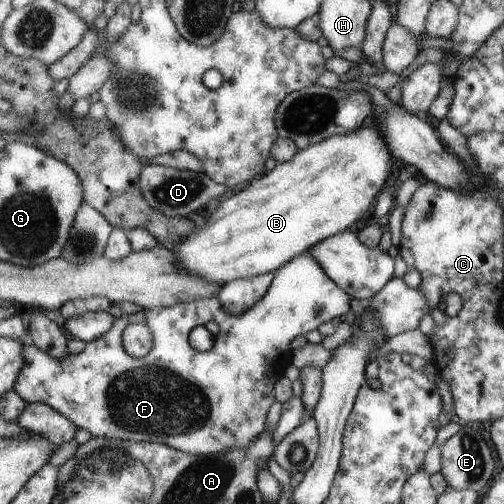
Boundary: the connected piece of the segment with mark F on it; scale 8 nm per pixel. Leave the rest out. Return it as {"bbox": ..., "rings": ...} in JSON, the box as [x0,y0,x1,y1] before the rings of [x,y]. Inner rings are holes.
{"bbox":[14,252,350,455],"rings":[[[308,252],[301,253],[296,257],[293,257],[291,261],[287,261],[284,265],[281,265],[279,269],[275,269],[272,273],[272,281],[269,288],[265,291],[265,294],[257,301],[253,303],[251,308],[248,308],[240,315],[230,315],[221,303],[218,302],[217,297],[205,297],[204,299],[197,299],[196,301],[188,303],[177,303],[176,305],[163,308],[142,309],[133,314],[123,313],[116,323],[111,327],[111,330],[107,334],[100,336],[98,339],[89,341],[87,348],[78,355],[67,355],[65,358],[51,357],[49,353],[45,352],[41,347],[33,345],[30,342],[25,344],[23,356],[25,359],[23,368],[20,370],[17,382],[14,389],[28,402],[38,403],[42,402],[52,406],[57,412],[64,414],[74,425],[78,428],[85,428],[89,431],[91,436],[103,437],[103,438],[118,438],[119,440],[133,440],[135,442],[150,442],[159,443],[178,451],[190,454],[190,455],[216,455],[223,453],[224,450],[229,449],[245,449],[249,447],[254,439],[259,437],[261,432],[266,428],[265,417],[269,406],[273,402],[273,384],[279,380],[282,375],[283,368],[290,364],[289,358],[289,342],[297,336],[307,334],[310,330],[315,330],[322,322],[327,322],[331,318],[338,316],[342,318],[349,310],[350,296],[346,291],[341,289],[333,282],[332,279],[324,273],[324,270],[314,261],[314,258],[308,254]],[[211,320],[219,327],[219,332],[213,339],[213,346],[209,350],[202,352],[195,352],[187,341],[187,336],[192,326],[197,324],[204,325],[205,322]],[[131,323],[143,323],[151,331],[152,334],[152,347],[143,358],[136,359],[130,357],[122,347],[121,331]]]}

